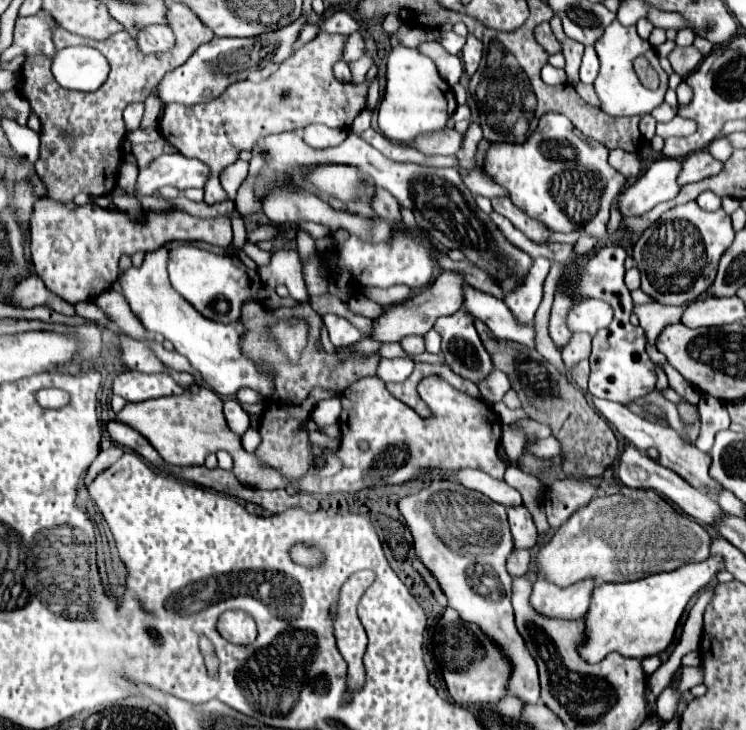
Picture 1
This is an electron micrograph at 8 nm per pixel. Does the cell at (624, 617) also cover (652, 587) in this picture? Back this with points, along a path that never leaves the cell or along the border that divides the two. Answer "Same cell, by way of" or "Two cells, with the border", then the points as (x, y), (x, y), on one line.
Same cell, by way of (641, 601)

